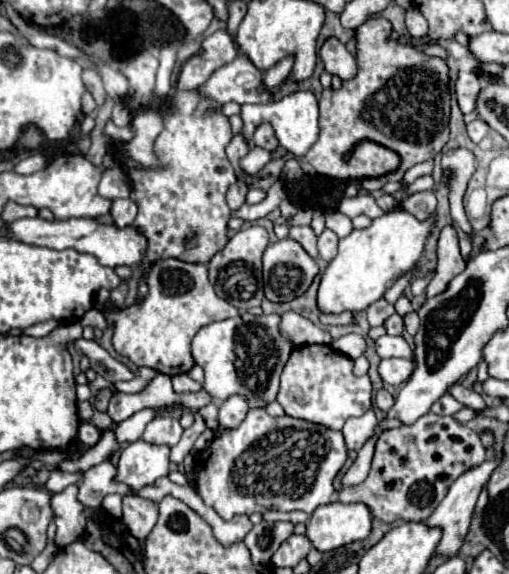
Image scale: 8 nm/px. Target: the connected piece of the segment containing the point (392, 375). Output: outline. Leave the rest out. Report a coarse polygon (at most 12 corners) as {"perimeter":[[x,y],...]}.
{"perimeter":[[382,359],[378,373],[384,383],[402,385],[410,379],[410,359]]}

